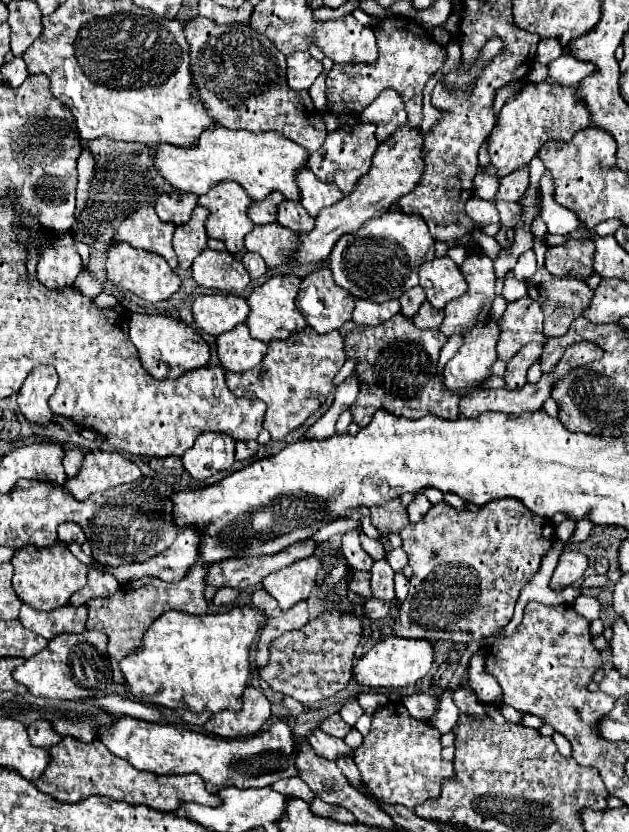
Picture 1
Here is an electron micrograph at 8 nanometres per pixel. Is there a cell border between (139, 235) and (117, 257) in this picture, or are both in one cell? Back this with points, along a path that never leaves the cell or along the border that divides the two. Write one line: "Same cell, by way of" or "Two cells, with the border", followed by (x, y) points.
Two cells, with the border (107, 253), (113, 248), (113, 245), (128, 243), (134, 248), (147, 250), (164, 257), (168, 266), (175, 270)

